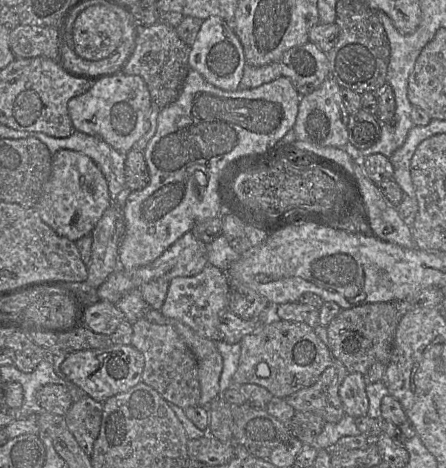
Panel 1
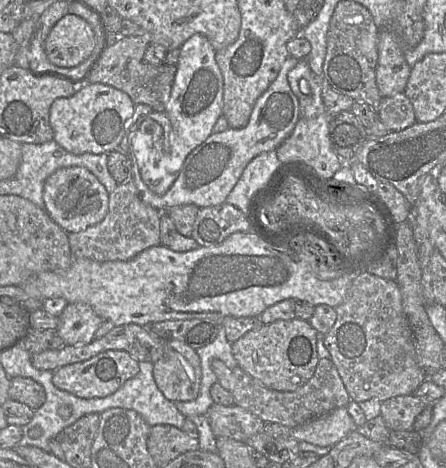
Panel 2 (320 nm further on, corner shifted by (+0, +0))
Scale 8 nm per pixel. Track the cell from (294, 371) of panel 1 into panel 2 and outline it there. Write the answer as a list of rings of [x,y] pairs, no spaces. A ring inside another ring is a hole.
[[[300,318],[276,320],[252,329],[232,343],[238,366],[266,388],[290,392],[302,387],[314,375],[319,361],[318,331]]]

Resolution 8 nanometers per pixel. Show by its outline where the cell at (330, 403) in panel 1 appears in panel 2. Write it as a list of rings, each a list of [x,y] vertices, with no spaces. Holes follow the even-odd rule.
[[[329,358],[318,361],[314,375],[295,391],[281,392],[266,388],[239,366],[232,369],[235,386],[231,391],[234,405],[240,406],[265,423],[279,423],[289,428],[300,426],[336,408],[347,407],[351,401],[334,363]]]

